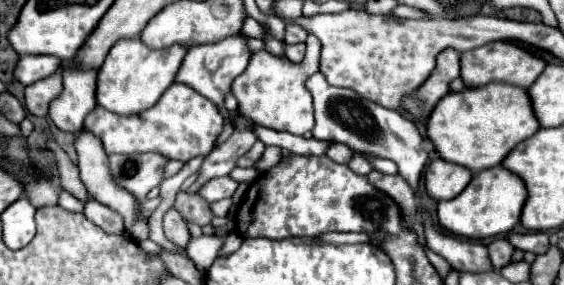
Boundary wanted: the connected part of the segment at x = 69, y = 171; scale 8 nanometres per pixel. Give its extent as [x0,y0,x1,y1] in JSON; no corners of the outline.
[48,138,88,202]

